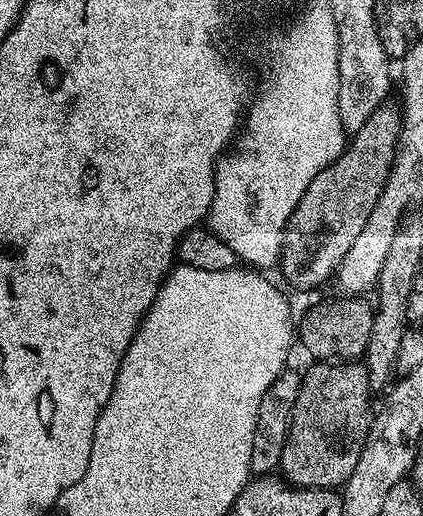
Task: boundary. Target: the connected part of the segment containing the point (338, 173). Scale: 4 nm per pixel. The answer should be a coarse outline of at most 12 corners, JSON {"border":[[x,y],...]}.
{"border":[[377,106],[309,182],[281,269],[315,288],[339,271],[387,185],[402,129]]}

